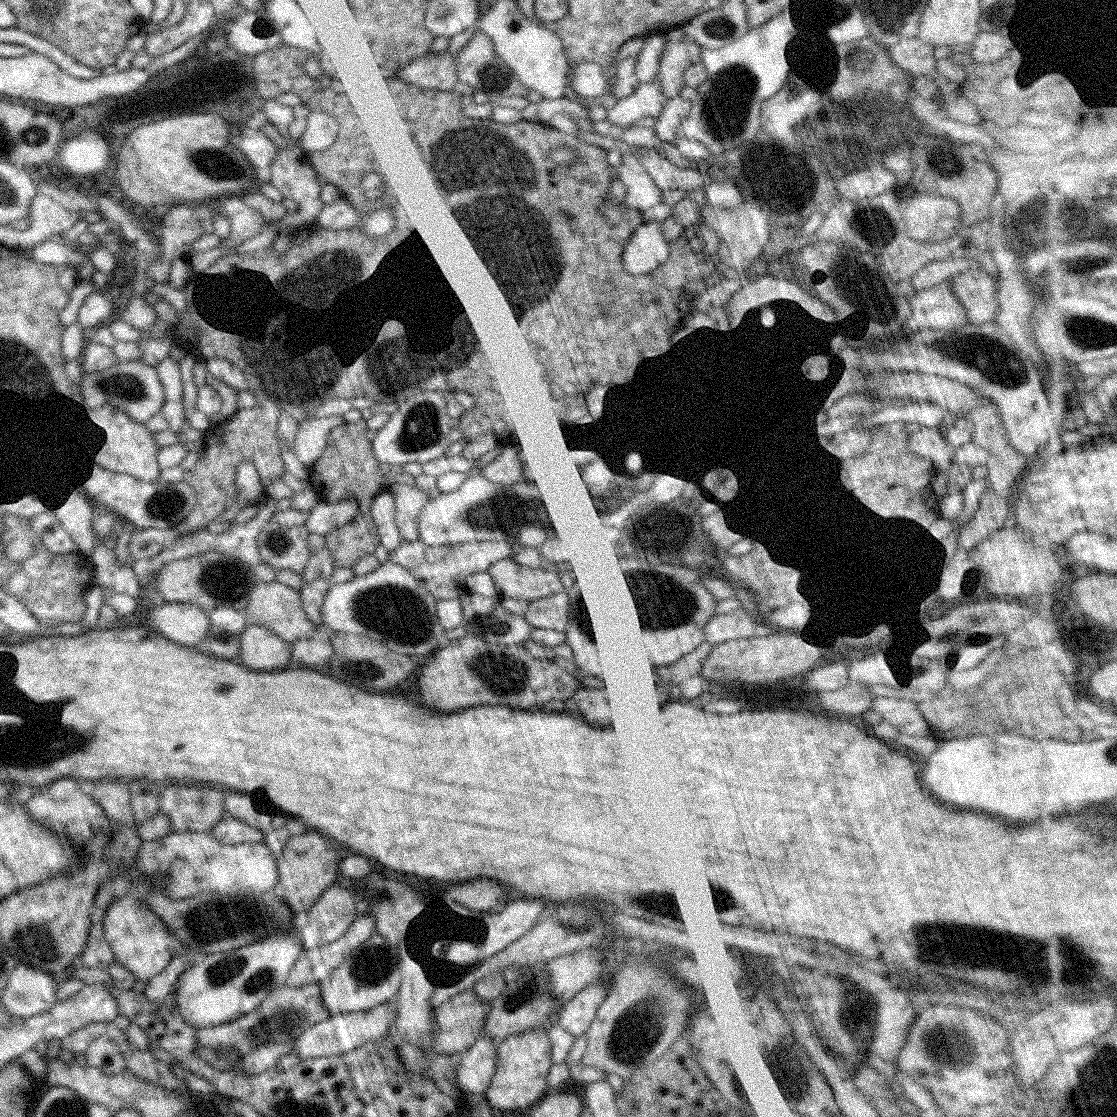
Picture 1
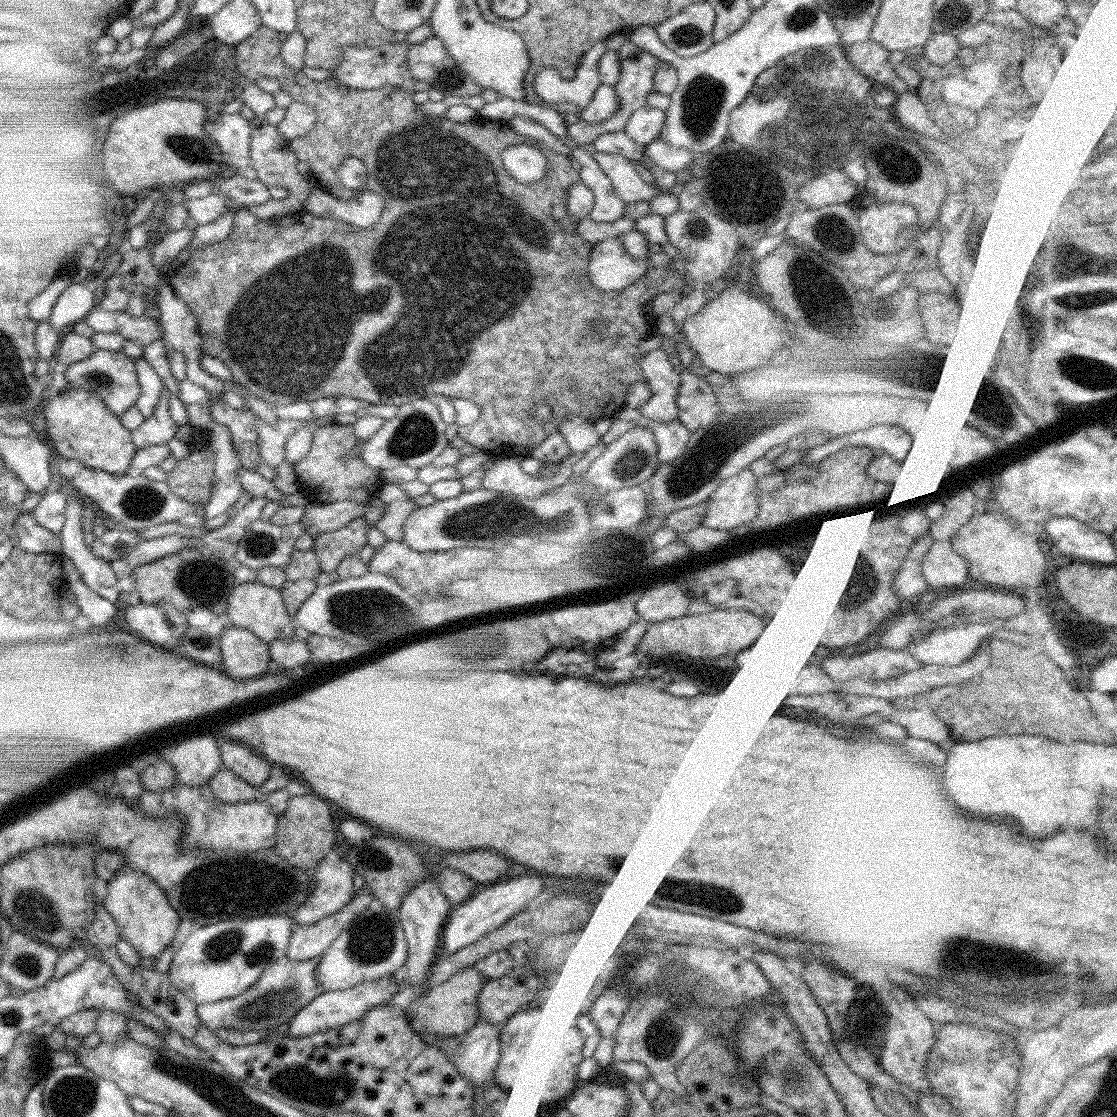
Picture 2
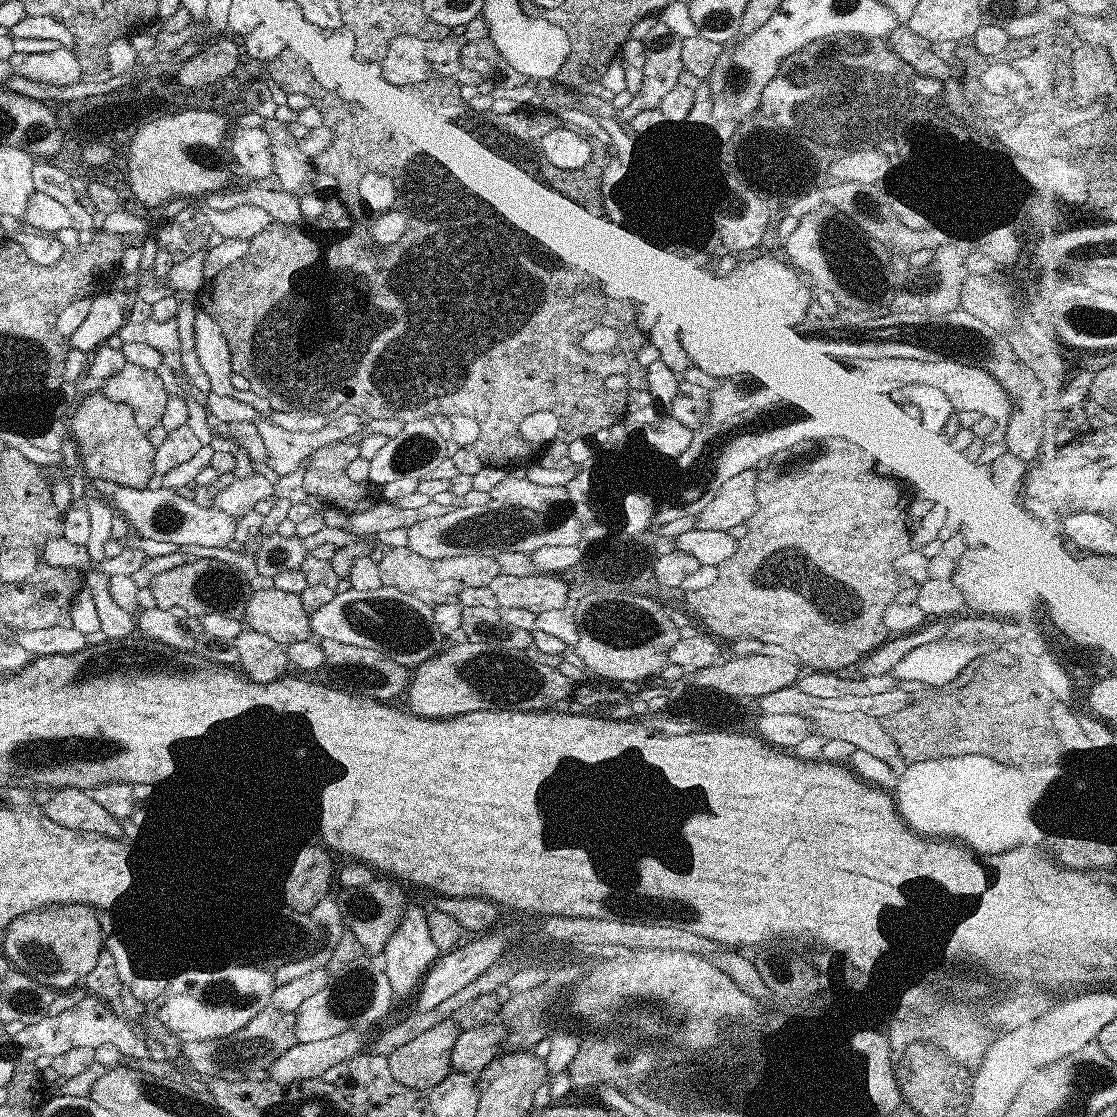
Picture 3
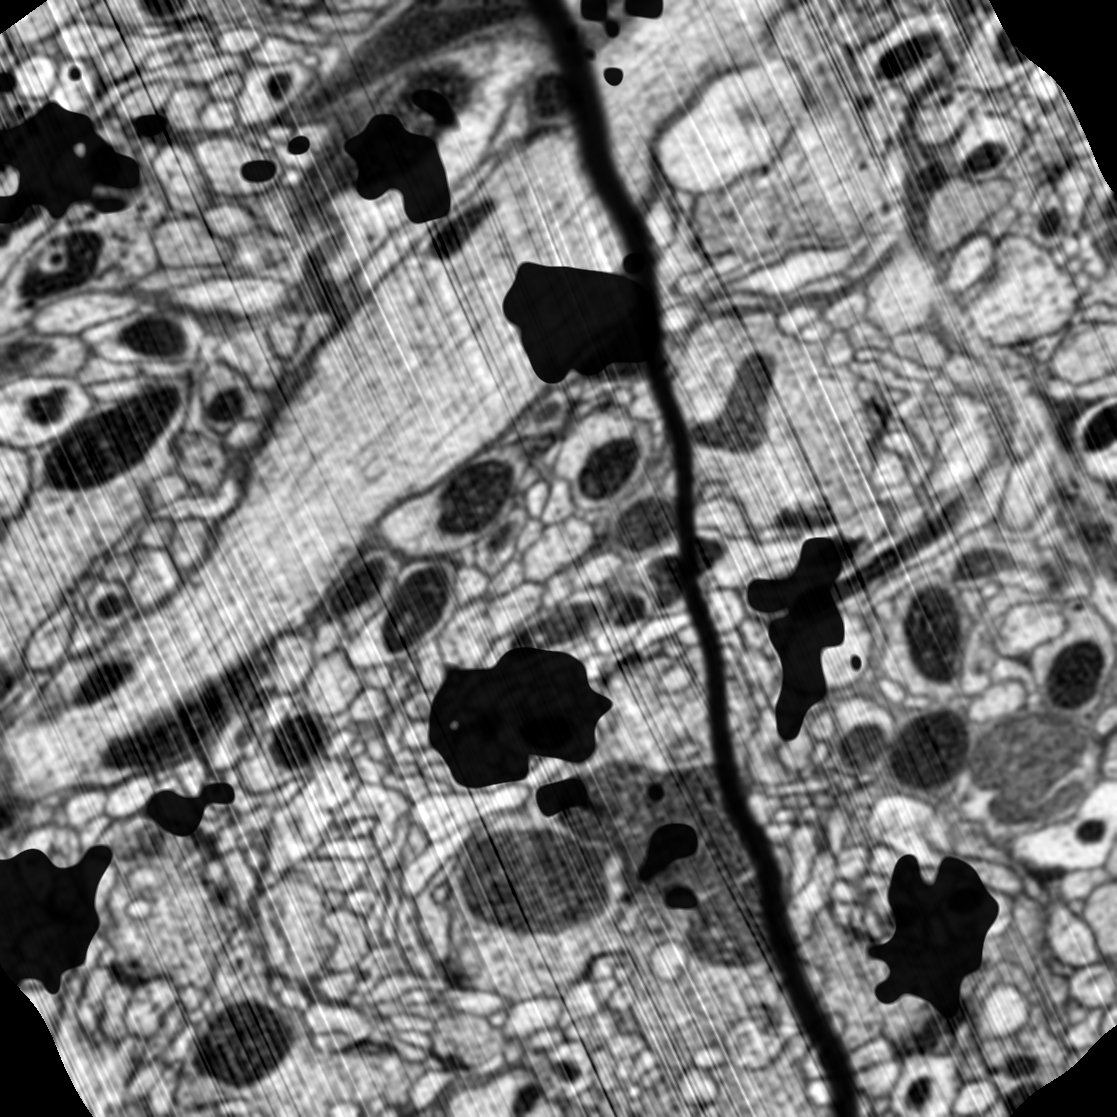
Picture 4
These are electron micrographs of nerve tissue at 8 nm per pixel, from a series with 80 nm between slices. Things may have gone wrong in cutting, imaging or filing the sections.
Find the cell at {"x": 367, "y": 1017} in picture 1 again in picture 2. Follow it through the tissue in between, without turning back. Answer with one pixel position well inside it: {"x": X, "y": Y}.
{"x": 331, "y": 1010}

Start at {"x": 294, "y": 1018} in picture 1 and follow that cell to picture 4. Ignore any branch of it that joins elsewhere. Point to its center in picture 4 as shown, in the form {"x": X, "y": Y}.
{"x": 36, "y": 355}

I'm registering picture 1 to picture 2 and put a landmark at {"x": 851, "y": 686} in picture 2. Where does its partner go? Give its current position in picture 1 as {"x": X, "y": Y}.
{"x": 864, "y": 686}

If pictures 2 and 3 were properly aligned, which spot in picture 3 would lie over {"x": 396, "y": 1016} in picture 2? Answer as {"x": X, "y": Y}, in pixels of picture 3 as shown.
{"x": 379, "y": 1064}

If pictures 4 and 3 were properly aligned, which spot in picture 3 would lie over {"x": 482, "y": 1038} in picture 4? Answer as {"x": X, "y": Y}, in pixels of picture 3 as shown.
{"x": 197, "y": 231}

